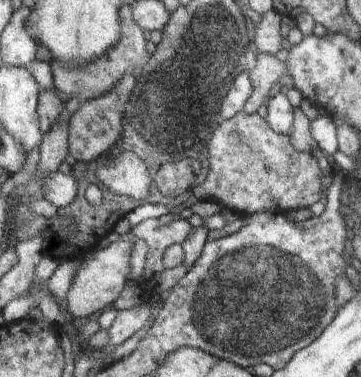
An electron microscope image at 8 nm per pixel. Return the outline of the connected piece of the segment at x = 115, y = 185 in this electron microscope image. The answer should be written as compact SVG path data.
M122 152L115 160L96 169L99 182L113 194L142 199L149 194L151 176L148 165L133 152Z

